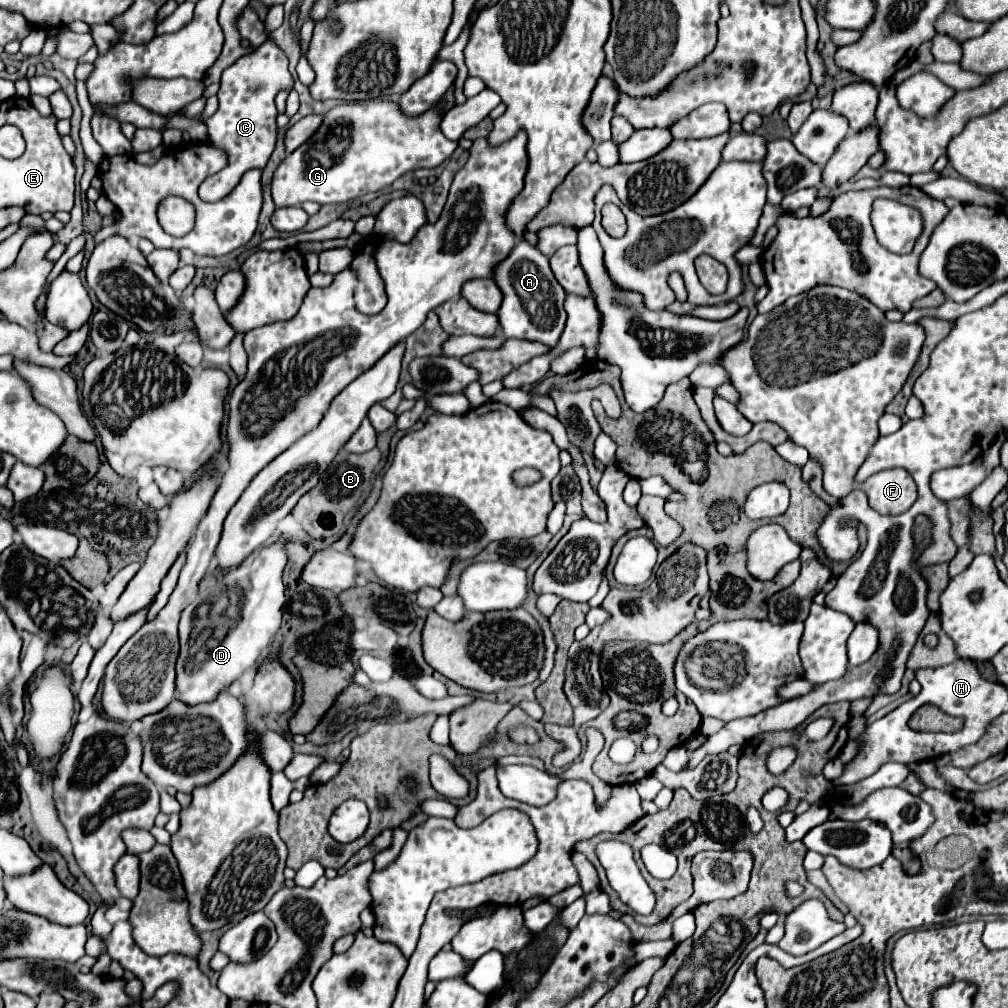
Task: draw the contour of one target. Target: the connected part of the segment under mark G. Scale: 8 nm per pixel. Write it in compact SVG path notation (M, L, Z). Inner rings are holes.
M369 99L369 101L353 101L345 105L337 105L323 115L323 123L319 129L305 141L299 149L289 153L283 163L275 169L273 175L273 201L277 207L295 207L303 201L315 201L319 205L327 203L345 203L365 193L381 191L389 187L403 173L421 169L421 167L437 167L445 159L449 159L457 147L455 141L447 139L439 127L445 117L443 103L439 101L431 109L421 115L409 117L399 109L399 103L389 99Z

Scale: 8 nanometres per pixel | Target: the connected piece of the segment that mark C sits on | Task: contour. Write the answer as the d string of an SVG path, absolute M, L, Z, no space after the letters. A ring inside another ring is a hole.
M265 41L251 55L239 57L239 61L223 71L221 89L217 93L219 109L205 121L205 125L209 129L209 143L227 151L229 165L201 183L199 197L203 201L223 199L235 189L245 171L255 167L263 169L267 165L277 141L277 109L273 99L281 89L293 89L293 77L287 65L289 61L285 53L273 41Z

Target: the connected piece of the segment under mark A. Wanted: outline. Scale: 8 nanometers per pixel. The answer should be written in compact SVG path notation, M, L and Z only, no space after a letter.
M519 241L515 249L511 249L511 253L501 261L501 265L495 265L493 279L503 293L501 307L497 309L501 333L505 337L539 341L549 347L557 345L567 321L567 313L563 311L563 301L567 293L557 283L549 267L549 259L539 253L537 247L529 245L527 241Z

